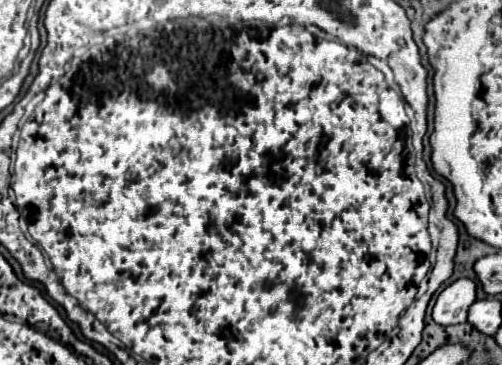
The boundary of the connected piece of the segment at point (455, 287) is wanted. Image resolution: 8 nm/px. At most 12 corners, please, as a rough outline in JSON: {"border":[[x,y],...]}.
{"border":[[460,278],[444,288],[432,320],[440,326],[466,322],[476,284]]}

